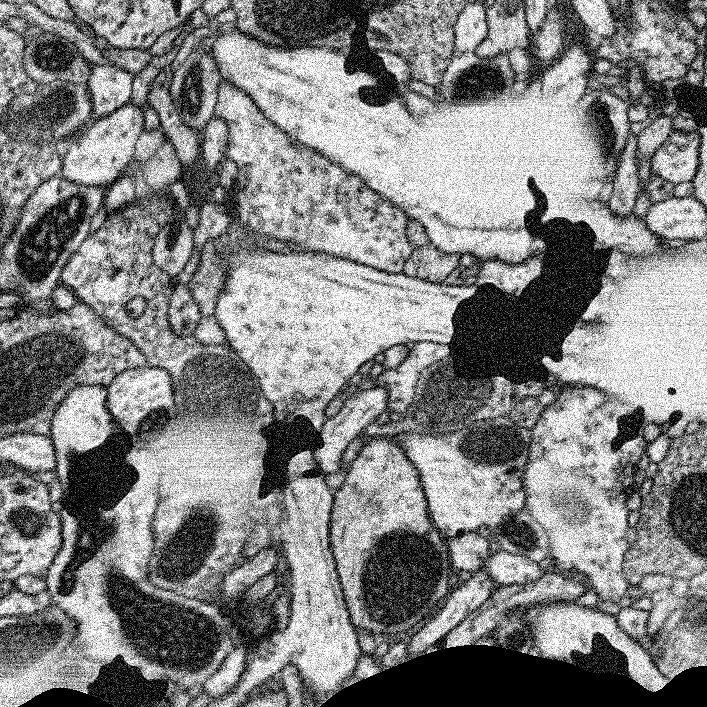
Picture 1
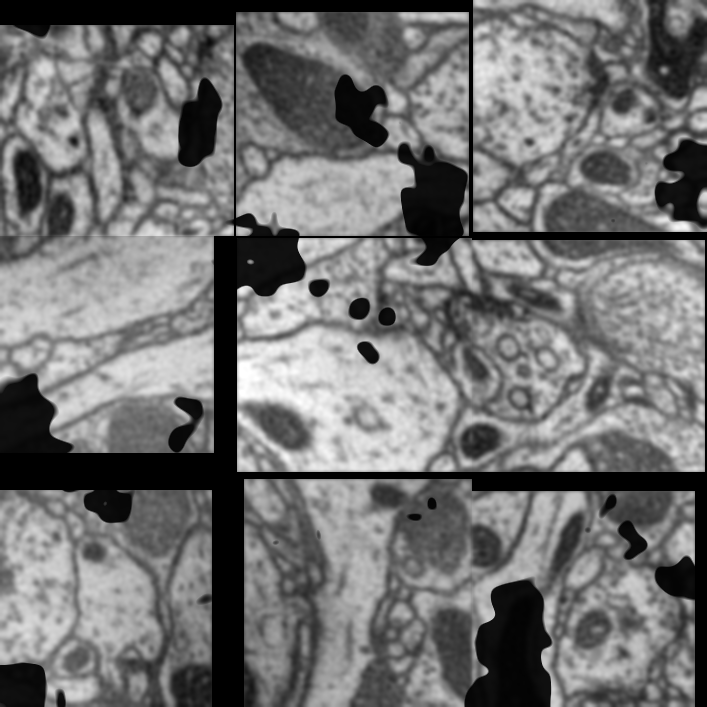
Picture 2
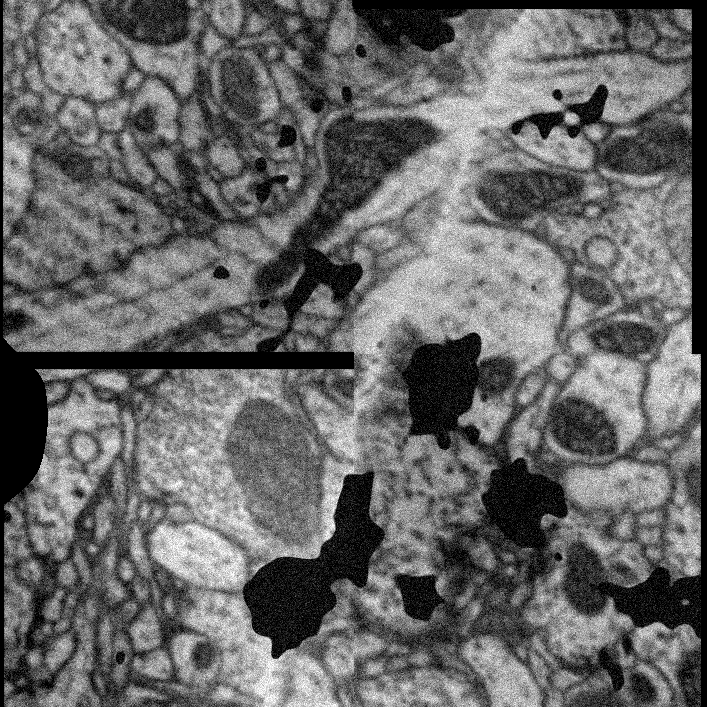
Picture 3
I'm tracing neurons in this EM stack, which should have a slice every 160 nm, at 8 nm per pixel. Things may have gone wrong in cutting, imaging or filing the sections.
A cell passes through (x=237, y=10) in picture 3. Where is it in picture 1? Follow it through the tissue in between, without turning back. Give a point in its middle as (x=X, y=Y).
(x=472, y=86)

